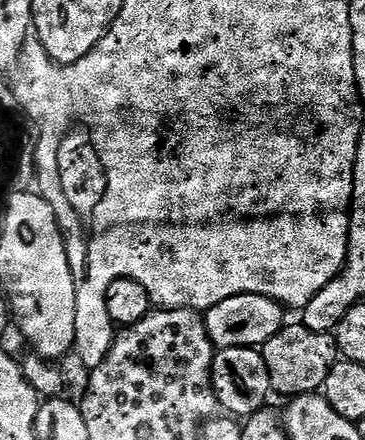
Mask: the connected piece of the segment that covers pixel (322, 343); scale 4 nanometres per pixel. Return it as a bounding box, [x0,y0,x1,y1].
[261,322,340,397]

